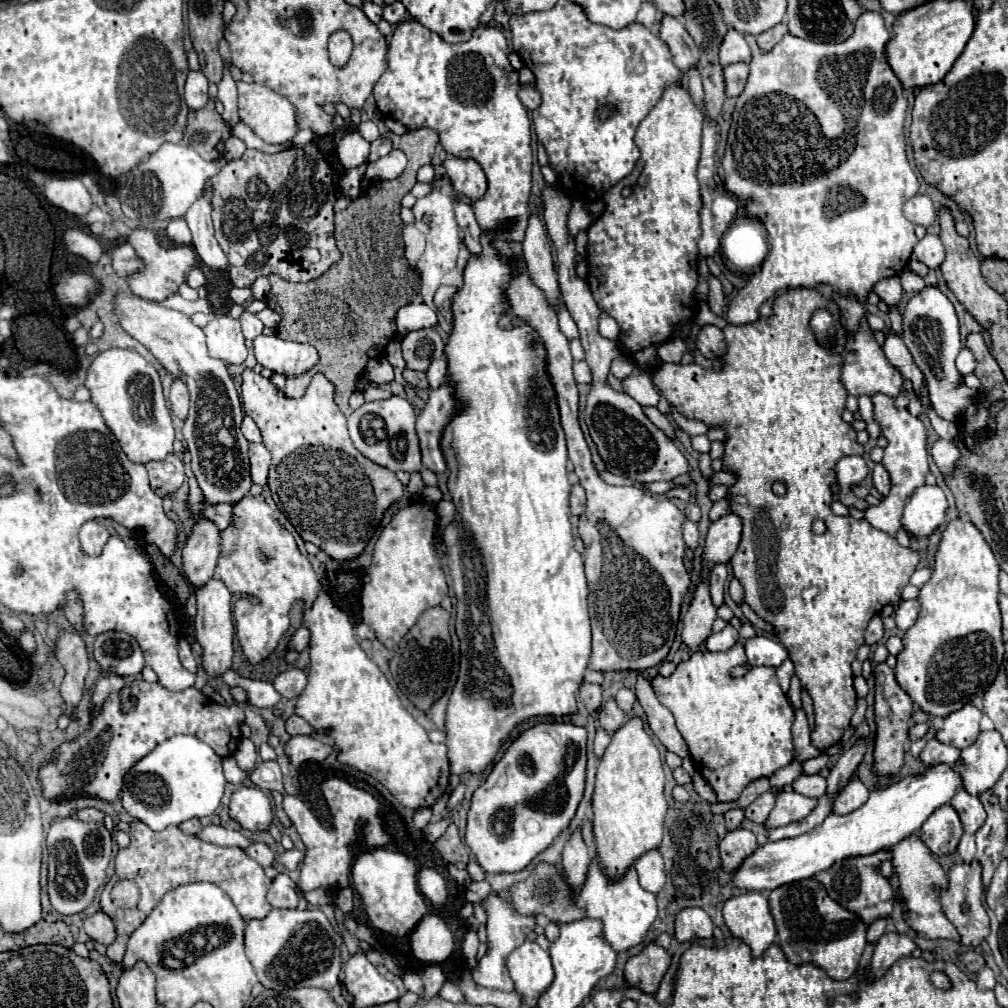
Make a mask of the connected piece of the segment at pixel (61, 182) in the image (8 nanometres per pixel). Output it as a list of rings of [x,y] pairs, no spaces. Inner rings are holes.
[[[48,178],[44,194],[54,206],[78,218],[86,216],[92,208],[92,198],[80,178]]]

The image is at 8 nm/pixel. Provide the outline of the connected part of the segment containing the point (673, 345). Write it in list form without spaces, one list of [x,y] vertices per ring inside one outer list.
[[[672,338],[658,348],[658,357],[663,363],[680,363],[686,352],[688,347],[685,342],[679,338]]]

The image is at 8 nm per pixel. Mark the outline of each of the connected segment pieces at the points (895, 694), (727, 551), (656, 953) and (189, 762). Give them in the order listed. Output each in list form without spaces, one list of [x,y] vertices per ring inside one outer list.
[[[882,662],[874,668],[874,678],[876,678],[876,704],[874,704],[874,714],[876,714],[876,740],[874,740],[874,766],[872,774],[874,776],[894,776],[900,772],[904,766],[904,744],[908,740],[908,730],[910,730],[910,718],[914,710],[914,702],[910,696],[900,688],[896,682],[894,670]]]
[[[734,512],[718,518],[710,524],[704,544],[704,576],[710,574],[712,566],[718,562],[728,562],[736,552],[742,536],[742,518]]]
[[[650,942],[642,952],[626,962],[624,980],[646,994],[656,994],[660,980],[670,966],[670,960],[672,958],[664,948]]]
[[[174,736],[128,770],[120,800],[132,818],[142,820],[152,830],[164,830],[170,824],[178,826],[184,820],[214,814],[220,806],[224,786],[222,758],[208,744],[196,736]]]

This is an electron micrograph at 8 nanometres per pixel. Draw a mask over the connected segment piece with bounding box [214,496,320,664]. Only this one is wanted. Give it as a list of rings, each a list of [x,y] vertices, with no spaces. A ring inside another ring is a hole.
[[[244,496],[232,504],[232,524],[220,532],[220,556],[214,578],[222,580],[230,592],[256,596],[258,603],[240,598],[233,606],[233,619],[238,642],[244,656],[258,664],[278,646],[282,634],[290,626],[290,608],[298,598],[312,606],[320,582],[310,560],[298,550],[294,536],[274,518],[272,508],[254,496]],[[250,624],[250,628],[248,628]]]

